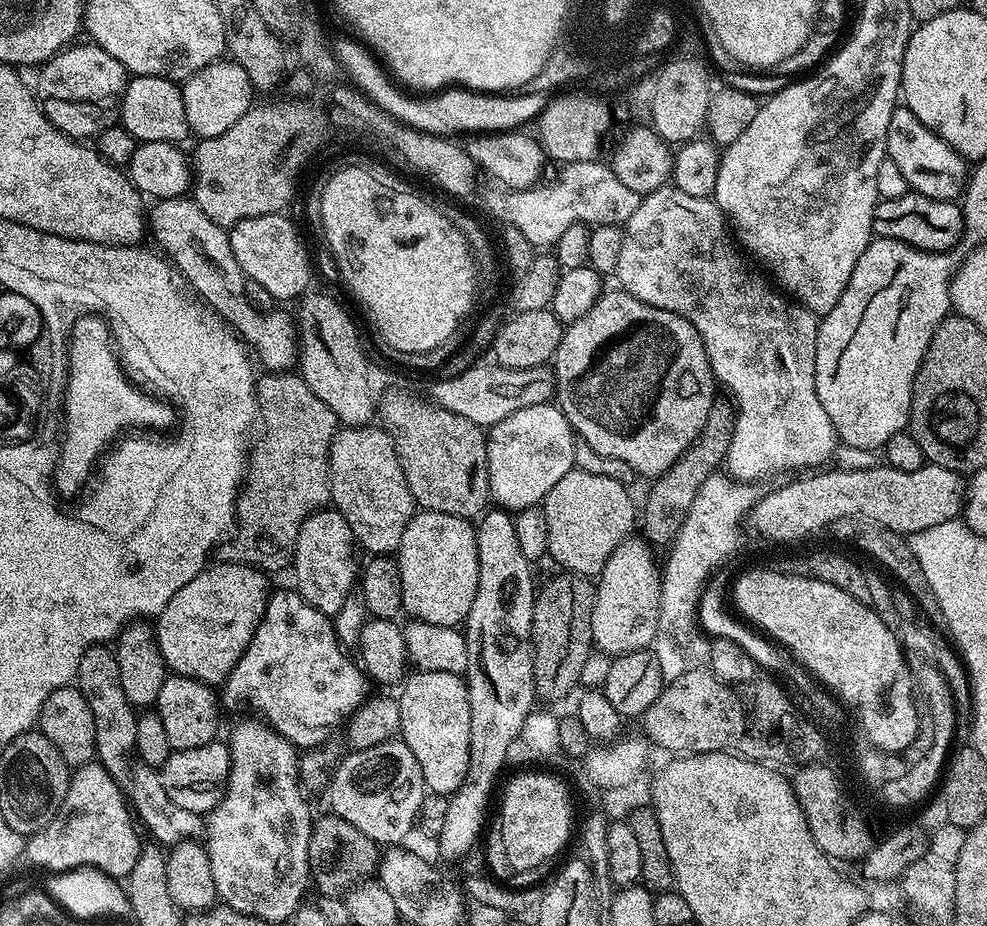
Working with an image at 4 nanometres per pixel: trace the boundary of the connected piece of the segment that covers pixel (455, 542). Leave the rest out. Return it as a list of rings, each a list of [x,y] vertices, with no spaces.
[[[417,511],[403,531],[401,544],[395,550],[394,559],[402,574],[403,611],[409,612],[412,620],[451,628],[463,625],[470,614],[470,606],[474,606],[474,594],[478,594],[476,529],[465,517],[441,512]]]

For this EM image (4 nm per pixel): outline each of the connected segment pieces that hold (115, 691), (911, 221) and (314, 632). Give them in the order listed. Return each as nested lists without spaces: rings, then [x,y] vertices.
[[[93,646],[82,654],[82,662],[76,671],[75,687],[90,702],[94,714],[94,734],[96,735],[96,760],[110,774],[117,784],[124,786],[131,781],[134,767],[134,753],[138,738],[137,709],[127,701],[122,690],[122,678],[118,678],[116,653],[108,646]]]
[[[909,194],[893,200],[880,200],[874,210],[872,230],[877,237],[901,240],[923,252],[950,252],[961,243],[964,235],[964,213],[961,205],[951,200]]]
[[[295,590],[273,591],[268,598],[264,616],[260,620],[250,646],[238,658],[234,670],[224,679],[222,704],[225,709],[240,708],[249,704],[256,712],[261,712],[269,728],[282,734],[291,744],[307,750],[319,746],[329,739],[336,727],[343,725],[352,713],[364,703],[369,681],[359,663],[355,664],[344,654],[339,638],[336,637],[335,623],[323,616],[314,606],[310,606]]]

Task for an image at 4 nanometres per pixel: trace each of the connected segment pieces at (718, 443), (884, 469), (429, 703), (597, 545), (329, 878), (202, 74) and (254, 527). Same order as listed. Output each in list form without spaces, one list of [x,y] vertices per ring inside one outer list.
[[[713,405],[710,414],[707,415],[707,424],[703,426],[699,437],[651,483],[653,486],[649,490],[644,508],[642,504],[640,512],[640,530],[643,530],[643,537],[649,545],[664,548],[675,540],[703,482],[715,475],[723,465],[733,434],[734,420],[735,413],[731,407]]]
[[[927,462],[918,470],[909,472],[887,466],[824,471],[828,470],[789,479],[792,480],[789,484],[757,499],[752,505],[756,511],[752,519],[756,528],[764,532],[761,541],[766,542],[769,536],[780,539],[801,536],[809,529],[819,528],[825,521],[840,518],[870,520],[882,528],[889,528],[891,532],[921,532],[930,530],[930,526],[942,526],[942,522],[957,519],[966,496],[966,480],[961,473]]]
[[[416,670],[403,681],[400,689],[398,699],[402,722],[399,739],[410,746],[410,754],[418,758],[425,789],[447,798],[458,790],[458,786],[462,786],[470,766],[470,698],[467,683],[455,672]]]
[[[573,468],[572,471],[566,474],[566,478],[561,478],[560,481],[550,490],[550,494],[546,494],[542,501],[542,507],[546,514],[546,523],[550,526],[550,538],[548,539],[548,556],[556,564],[561,564],[563,571],[568,574],[575,574],[585,578],[599,577],[602,566],[606,566],[606,562],[610,558],[610,554],[614,554],[614,550],[619,547],[624,540],[629,539],[633,535],[634,529],[638,524],[638,508],[632,505],[632,496],[629,489],[622,482],[614,482],[614,478],[602,478],[599,474],[586,474],[580,468]]]
[[[327,815],[315,821],[308,851],[308,867],[314,877],[315,887],[317,884],[321,893],[347,894],[377,875],[382,852],[374,841],[362,834],[362,830],[350,826],[350,822],[341,816]]]
[[[221,58],[202,66],[202,70],[189,76],[182,84],[182,102],[186,106],[189,133],[200,140],[226,134],[226,130],[230,130],[230,126],[234,126],[234,122],[253,107],[252,95],[254,89],[250,78],[246,78],[246,70],[242,70],[242,66],[235,64],[231,58]]]
[[[268,370],[263,374],[258,380],[258,400],[263,411],[272,413],[264,420],[264,440],[255,441],[250,452],[250,467],[236,499],[235,532],[227,559],[273,574],[293,563],[302,522],[332,499],[328,455],[338,421],[334,410],[295,371]]]

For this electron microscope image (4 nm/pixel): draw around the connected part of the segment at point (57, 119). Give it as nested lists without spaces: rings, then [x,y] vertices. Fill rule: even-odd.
[[[95,42],[73,43],[45,60],[34,83],[34,95],[44,117],[59,132],[73,138],[95,138],[120,119],[120,103],[130,76],[118,58],[110,58]]]

